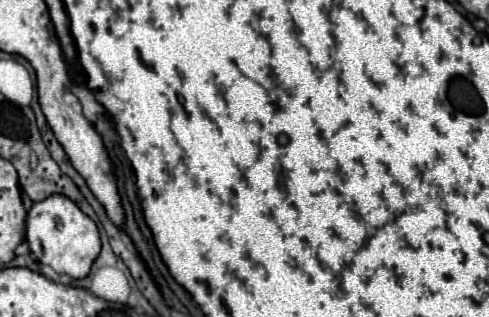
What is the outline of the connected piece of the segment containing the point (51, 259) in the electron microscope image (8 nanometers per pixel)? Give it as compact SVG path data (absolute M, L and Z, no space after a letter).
M52 194L46 200L32 204L26 216L26 242L36 260L52 266L54 272L72 278L84 278L100 254L100 234L96 224L62 194Z

